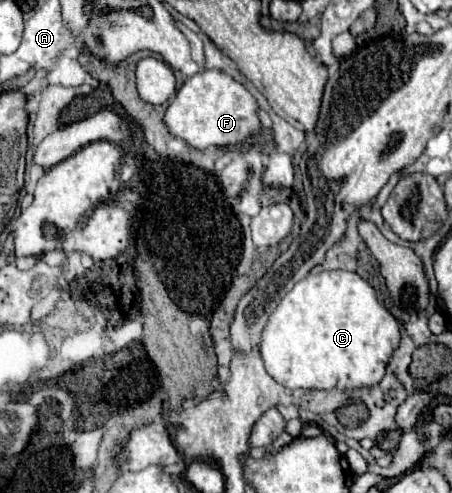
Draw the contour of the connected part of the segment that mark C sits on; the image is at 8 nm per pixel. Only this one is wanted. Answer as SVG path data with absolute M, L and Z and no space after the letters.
M323 270L305 276L281 298L261 332L259 352L265 362L265 370L287 388L355 390L381 382L399 338L399 322L377 300L369 282L365 282L357 272Z

